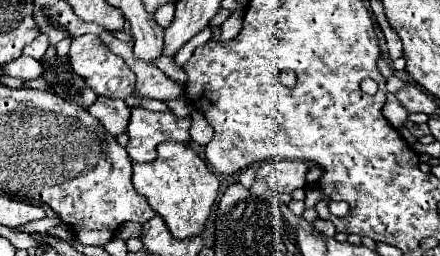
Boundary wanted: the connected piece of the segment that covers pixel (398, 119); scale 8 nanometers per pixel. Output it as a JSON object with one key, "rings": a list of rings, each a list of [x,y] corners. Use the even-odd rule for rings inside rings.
{"rings":[[[387,94],[387,104],[383,108],[383,116],[391,122],[393,128],[403,128],[403,122],[407,120],[409,112],[401,106],[401,102],[397,100],[395,94]]]}

